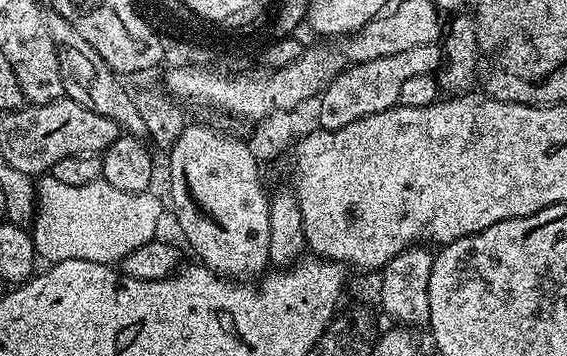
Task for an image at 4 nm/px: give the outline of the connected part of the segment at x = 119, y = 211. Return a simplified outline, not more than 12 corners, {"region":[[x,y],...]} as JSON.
{"region":[[39,181],[37,257],[115,265],[157,239],[152,190]]}

